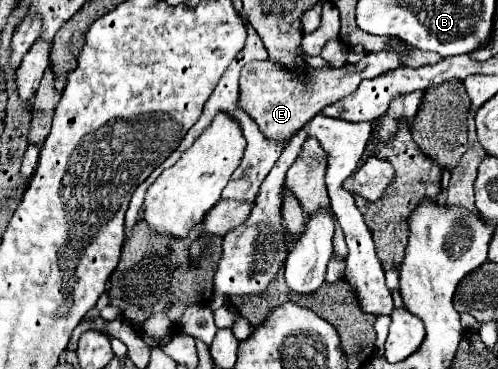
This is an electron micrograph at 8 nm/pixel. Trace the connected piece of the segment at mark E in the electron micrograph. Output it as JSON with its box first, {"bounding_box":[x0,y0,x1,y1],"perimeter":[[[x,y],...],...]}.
{"bounding_box":[239,40,409,140],"perimeter":[[[391,40],[383,52],[367,54],[357,64],[347,64],[339,70],[323,68],[309,72],[289,72],[281,66],[275,66],[271,60],[265,62],[249,62],[241,72],[241,102],[239,106],[251,114],[251,118],[259,124],[261,132],[273,140],[291,138],[303,124],[307,124],[315,114],[319,114],[325,106],[335,104],[343,96],[349,96],[357,90],[359,82],[365,78],[375,78],[387,70],[395,70],[401,66],[401,58],[409,52],[409,46],[403,40]]]}

